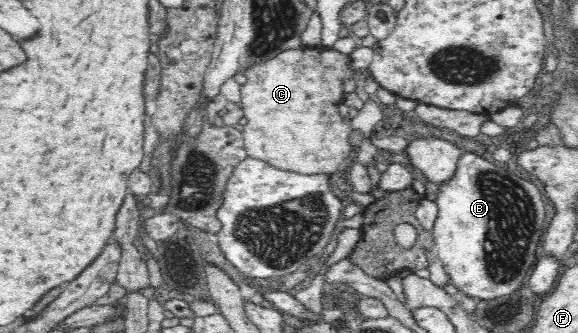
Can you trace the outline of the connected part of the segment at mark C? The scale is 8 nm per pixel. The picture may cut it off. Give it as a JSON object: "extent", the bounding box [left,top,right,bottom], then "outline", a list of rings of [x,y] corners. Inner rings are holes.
{"extent":[238,45,355,177],"outline":[[[321,45],[284,49],[270,59],[246,67],[242,74],[247,81],[240,85],[238,104],[247,119],[241,131],[247,156],[264,160],[275,169],[300,175],[324,174],[332,177],[342,171],[343,166],[353,157],[353,147],[348,144],[348,135],[353,130],[350,119],[340,115],[338,110],[345,95],[345,83],[355,83],[354,69],[350,67],[350,62],[351,57],[348,54]]]}

